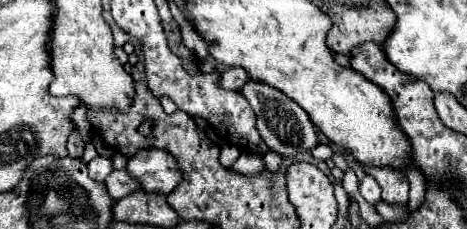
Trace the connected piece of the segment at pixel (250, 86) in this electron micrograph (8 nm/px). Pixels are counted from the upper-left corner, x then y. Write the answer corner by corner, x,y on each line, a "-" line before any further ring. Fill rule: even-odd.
248,80
242,86
240,94
248,100
250,108
254,110
256,128
272,152
278,152
282,156
296,156
298,152
310,152
314,146
318,146
318,134
316,134
316,128
310,124
310,118
286,94
278,92
268,84
254,82
254,80

